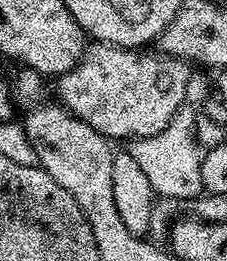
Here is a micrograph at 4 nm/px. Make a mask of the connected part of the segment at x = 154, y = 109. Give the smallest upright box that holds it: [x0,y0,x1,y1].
[55,42,193,141]

